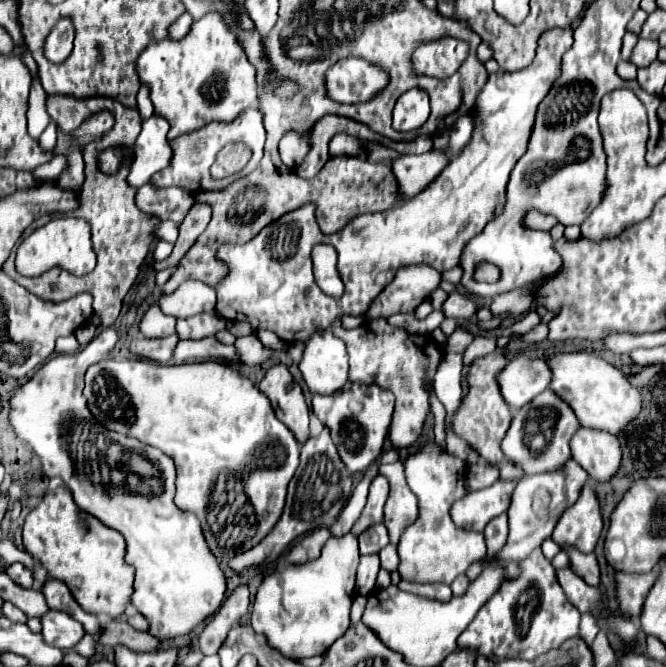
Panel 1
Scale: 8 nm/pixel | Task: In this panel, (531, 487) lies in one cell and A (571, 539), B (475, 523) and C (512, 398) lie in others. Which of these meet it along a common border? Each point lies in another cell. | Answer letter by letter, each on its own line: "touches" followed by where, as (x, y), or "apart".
A: touches (568, 508)
B: touches (510, 496)
C: apart

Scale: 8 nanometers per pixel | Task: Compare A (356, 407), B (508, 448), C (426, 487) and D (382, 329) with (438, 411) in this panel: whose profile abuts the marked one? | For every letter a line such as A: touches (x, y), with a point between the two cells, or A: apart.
A: apart
B: apart
C: touches (439, 447)
D: touches (429, 401)

